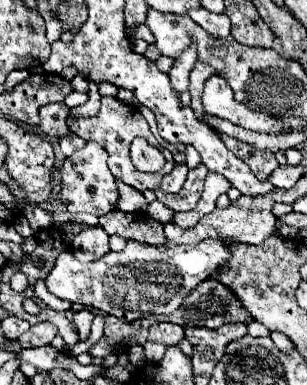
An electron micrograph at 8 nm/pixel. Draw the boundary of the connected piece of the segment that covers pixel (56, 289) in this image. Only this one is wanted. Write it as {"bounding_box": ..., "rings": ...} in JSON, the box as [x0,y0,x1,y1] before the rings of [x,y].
{"bounding_box":[45,240,235,322],"rings":[[[129,240],[125,250],[107,252],[101,260],[89,264],[81,264],[69,250],[57,256],[53,270],[45,278],[45,286],[57,298],[97,308],[123,322],[147,318],[147,314],[171,314],[197,284],[215,274],[215,270],[231,258],[233,244],[235,240],[203,240],[197,246],[149,246]]]}

